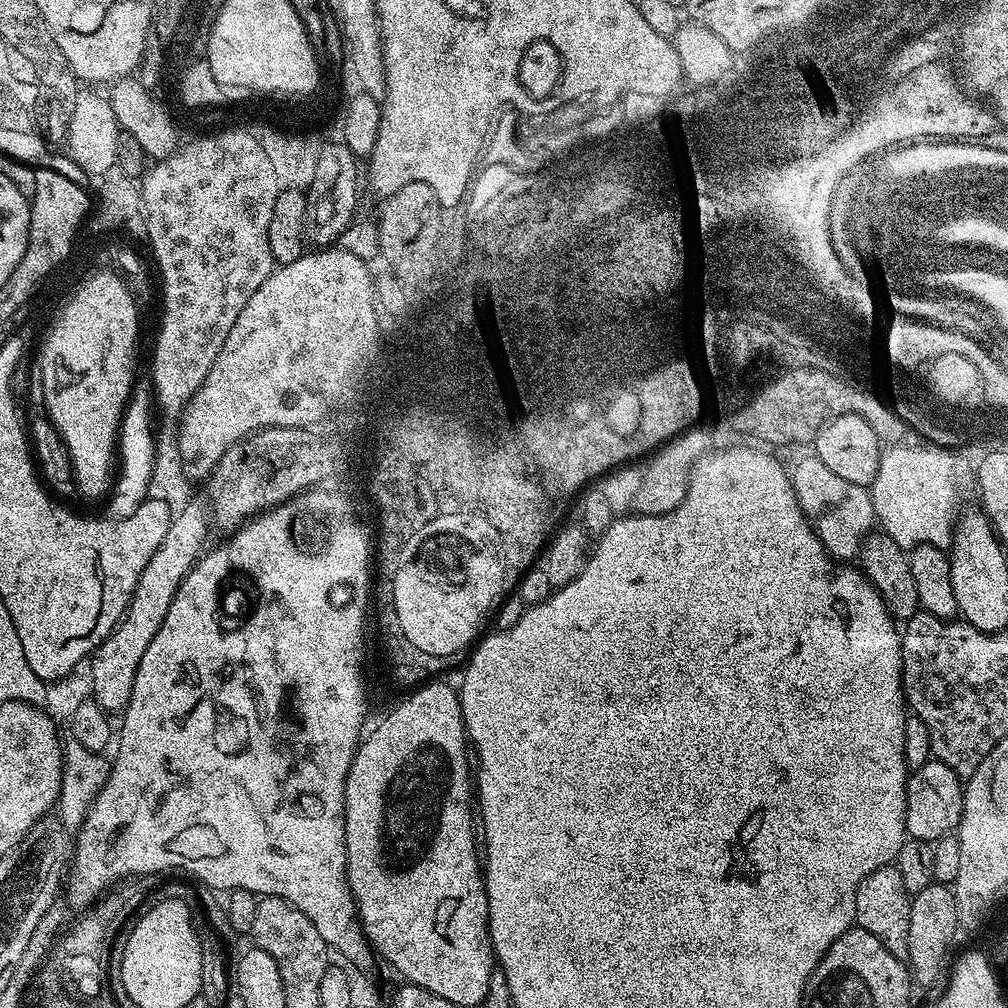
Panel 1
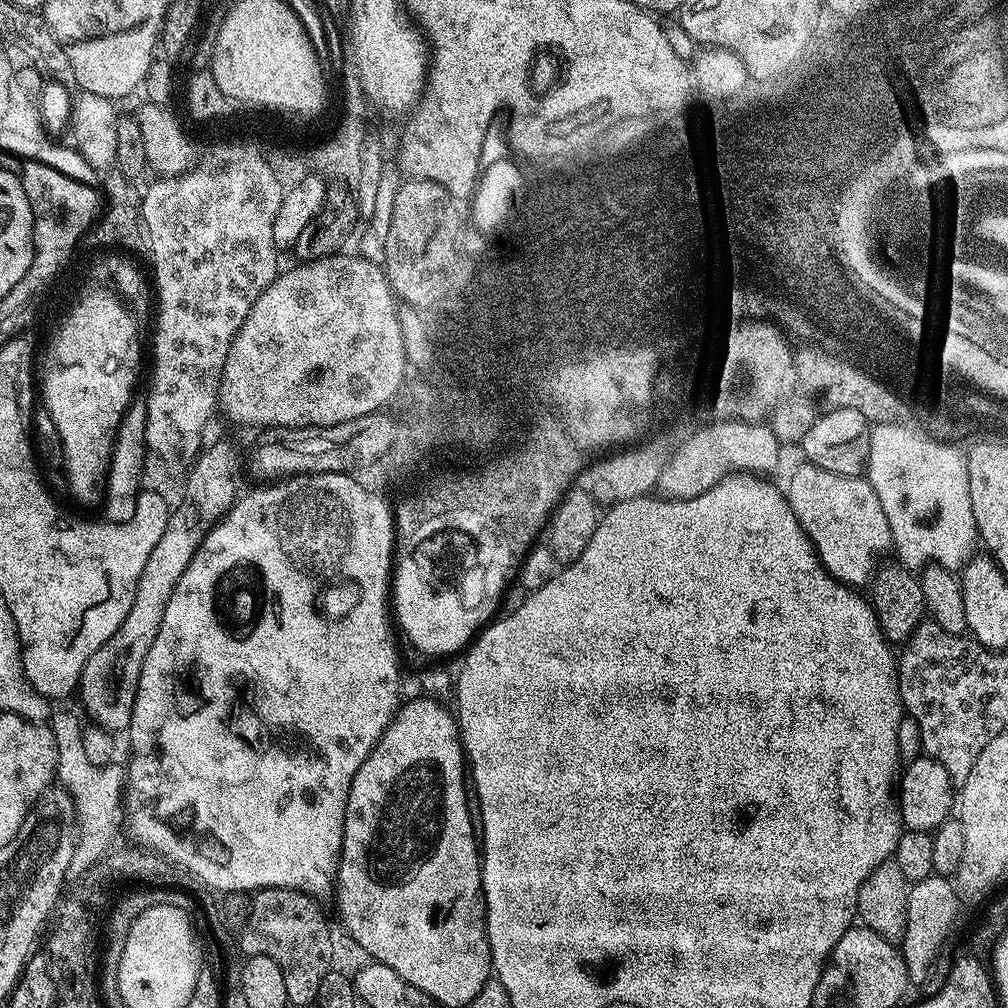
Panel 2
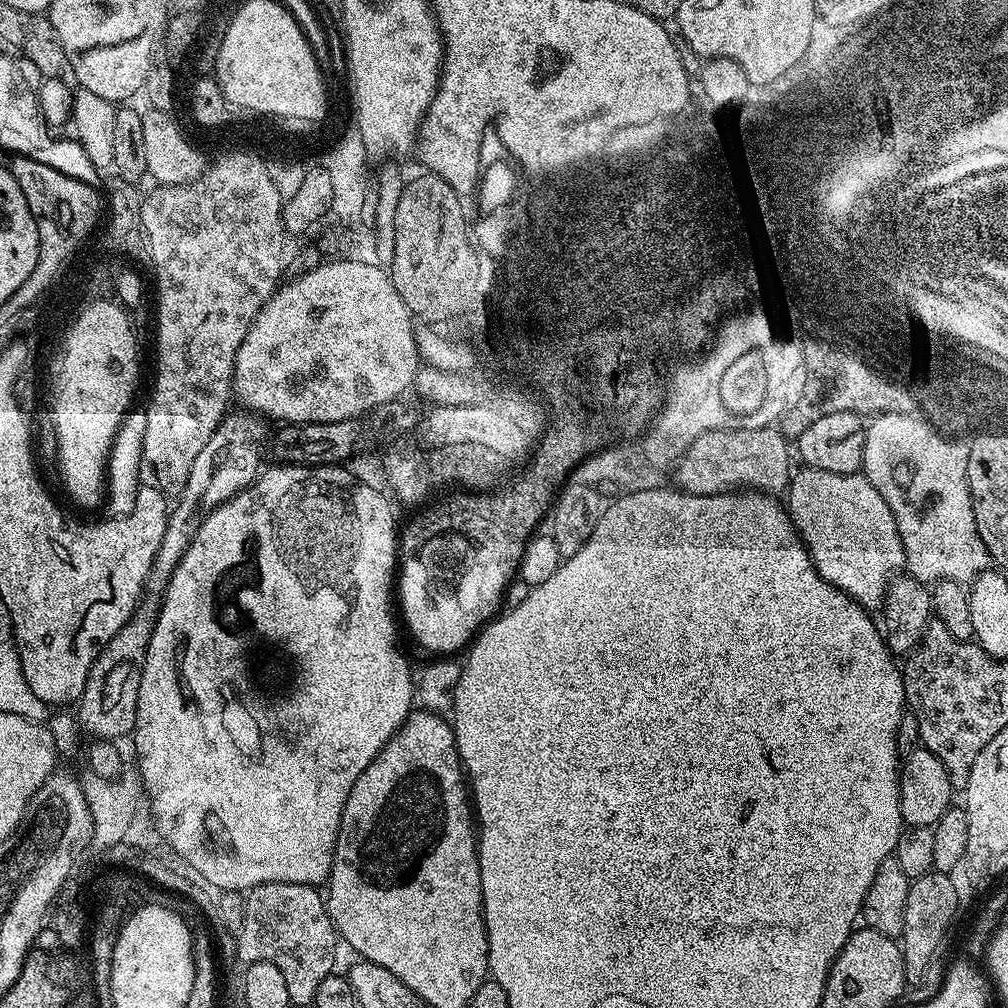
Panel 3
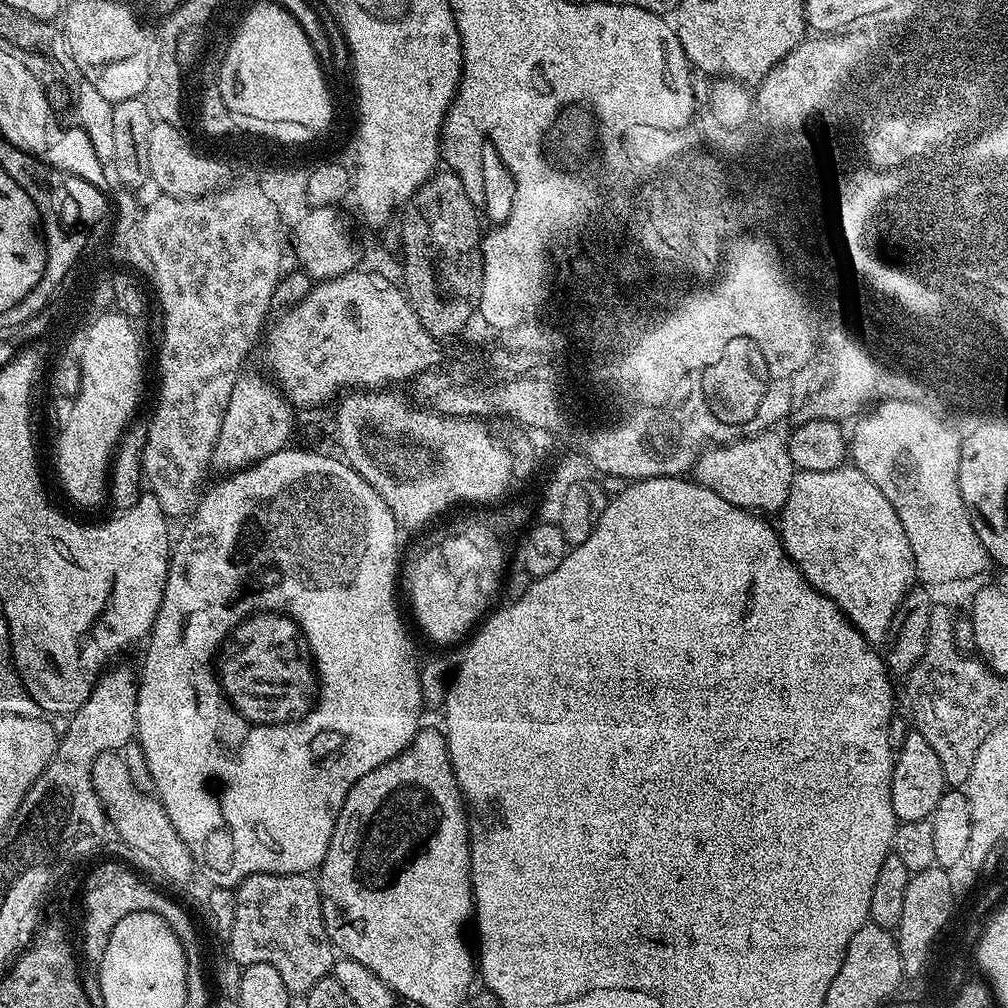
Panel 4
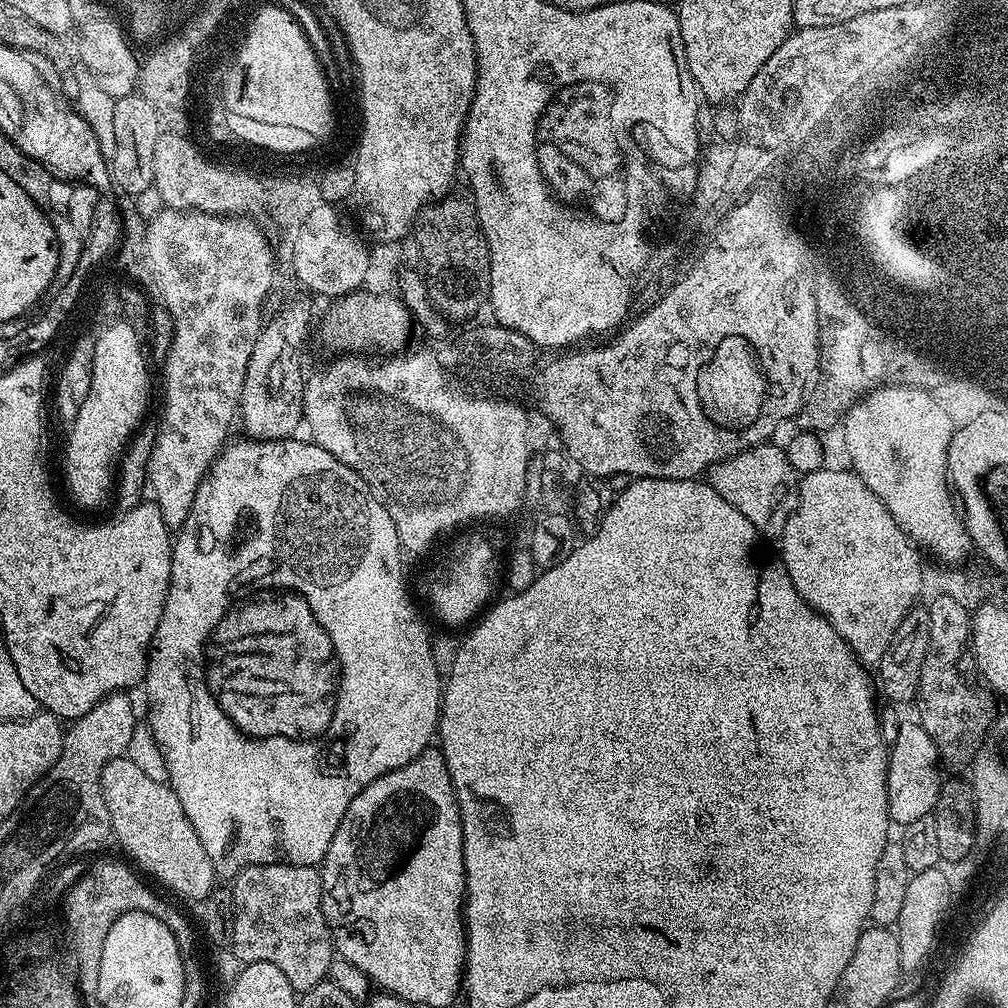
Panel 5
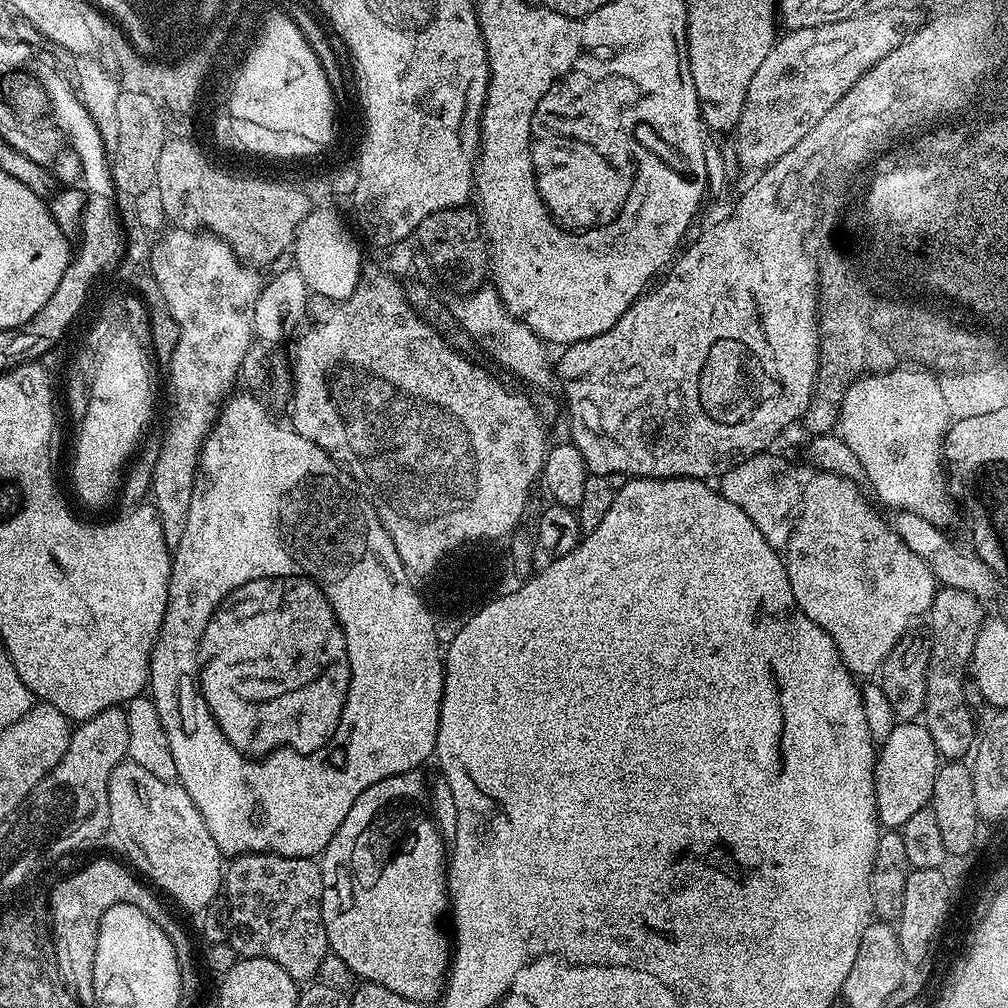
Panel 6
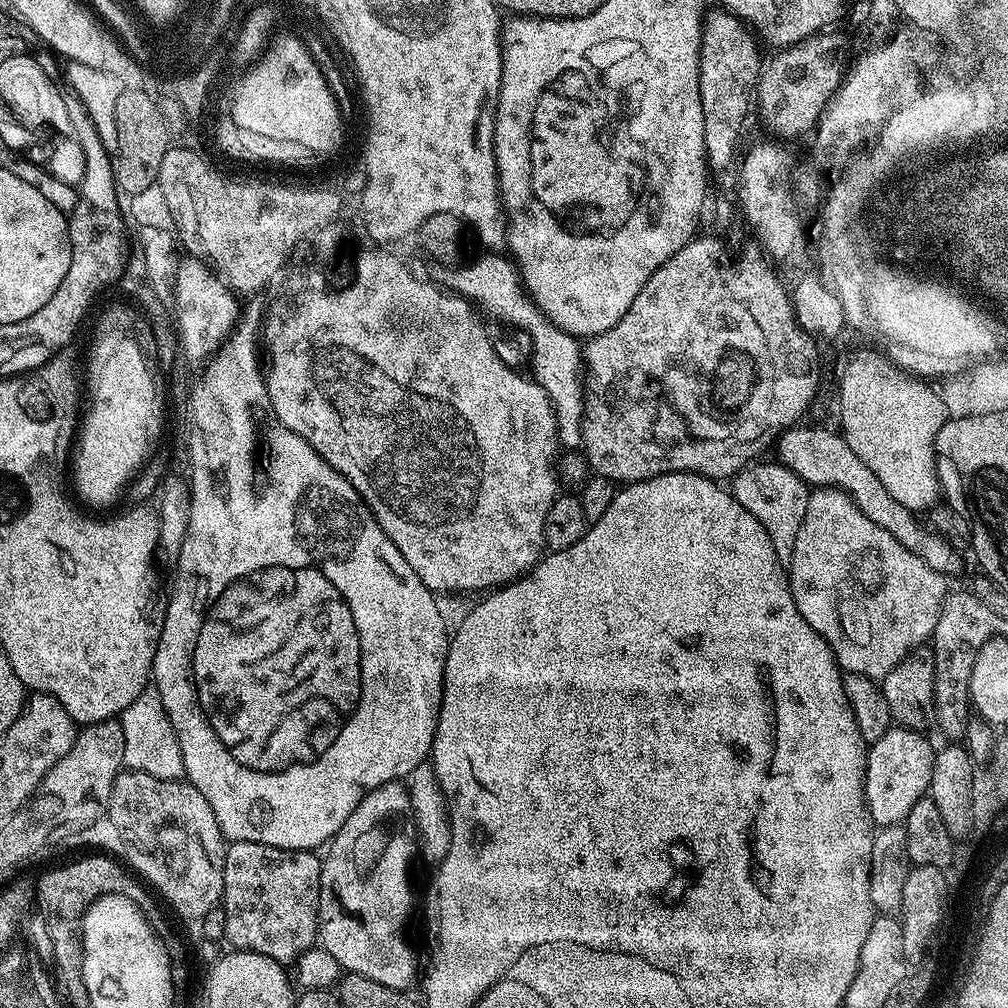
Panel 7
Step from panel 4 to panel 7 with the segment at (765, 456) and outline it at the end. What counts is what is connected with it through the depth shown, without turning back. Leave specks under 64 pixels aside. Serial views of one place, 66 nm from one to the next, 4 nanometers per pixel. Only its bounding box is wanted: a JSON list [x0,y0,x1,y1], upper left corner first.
[730,462,810,562]

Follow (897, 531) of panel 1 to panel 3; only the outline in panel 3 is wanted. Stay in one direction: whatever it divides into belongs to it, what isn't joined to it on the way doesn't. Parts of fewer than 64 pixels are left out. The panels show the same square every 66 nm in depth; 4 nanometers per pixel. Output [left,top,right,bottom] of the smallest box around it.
[862,413,990,582]

